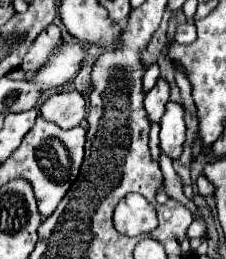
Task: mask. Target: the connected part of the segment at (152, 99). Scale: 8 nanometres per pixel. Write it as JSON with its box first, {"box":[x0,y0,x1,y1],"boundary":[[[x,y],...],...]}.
{"box":[145,78,169,122],"boundary":[[[157,78],[157,84],[145,96],[145,110],[151,122],[159,122],[169,100],[169,82],[165,78]]]}

